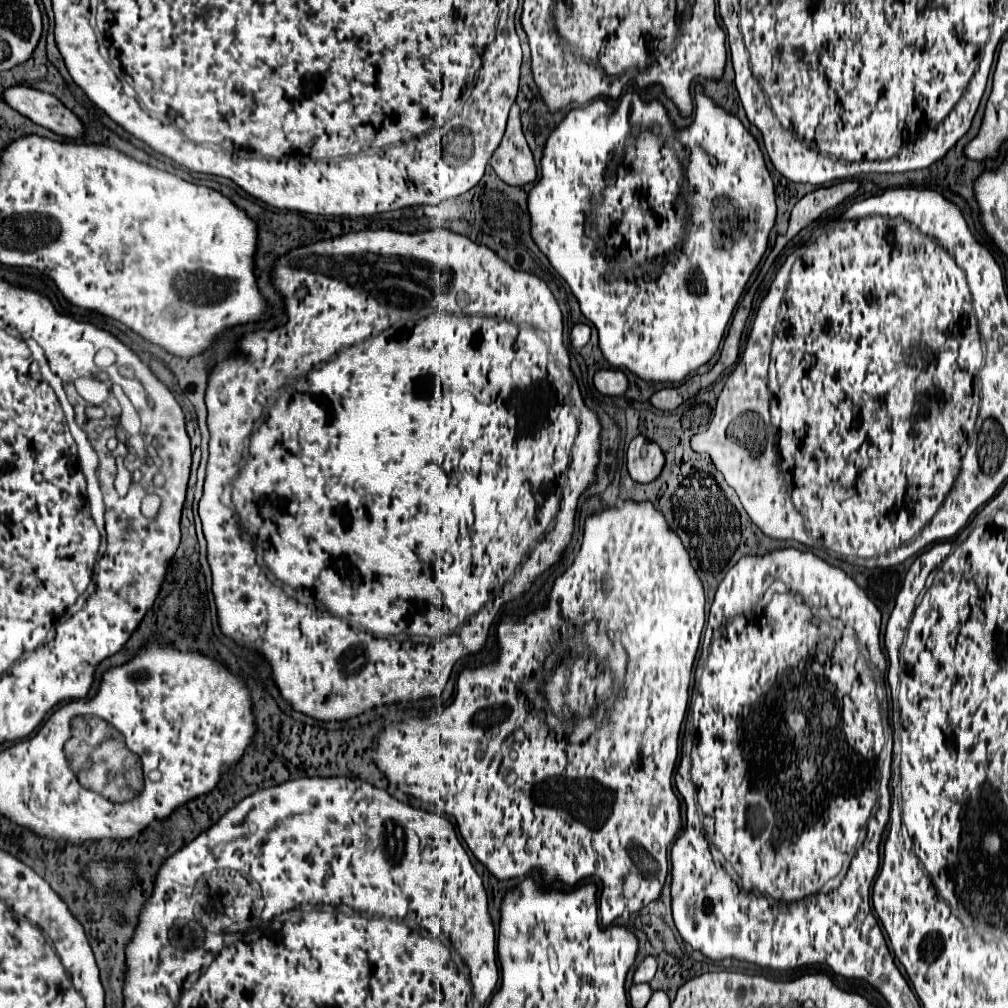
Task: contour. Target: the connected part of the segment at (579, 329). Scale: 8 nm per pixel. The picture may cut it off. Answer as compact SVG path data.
M575 324L569 338L571 338L571 346L575 350L581 350L587 342L589 342L589 336L591 336L591 328L587 324Z

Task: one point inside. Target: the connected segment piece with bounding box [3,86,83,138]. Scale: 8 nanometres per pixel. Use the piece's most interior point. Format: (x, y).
(44, 109)

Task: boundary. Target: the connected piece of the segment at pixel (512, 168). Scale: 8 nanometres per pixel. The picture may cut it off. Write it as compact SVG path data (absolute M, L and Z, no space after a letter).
M517 102L511 106L505 136L491 156L491 168L505 184L511 186L523 186L537 178L533 154L521 130L521 112Z

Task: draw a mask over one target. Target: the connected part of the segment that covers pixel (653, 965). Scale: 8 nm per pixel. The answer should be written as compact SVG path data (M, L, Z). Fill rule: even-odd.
M645 956L645 960L639 964L639 968L633 974L633 982L651 982L657 970L657 960L655 956Z

